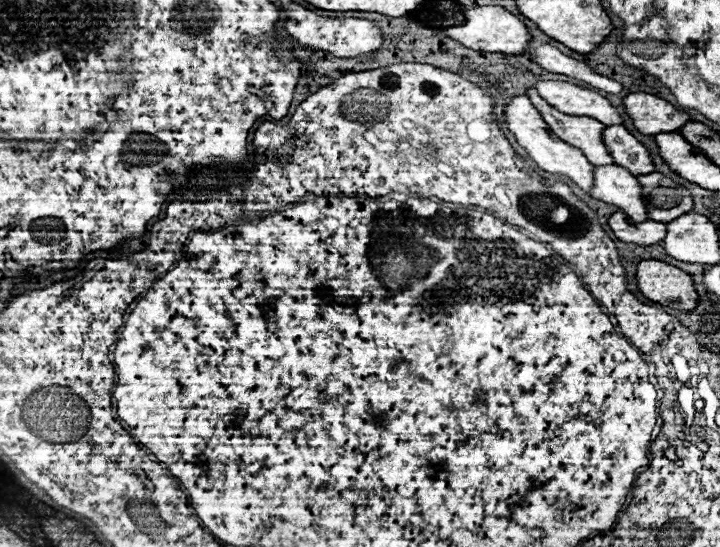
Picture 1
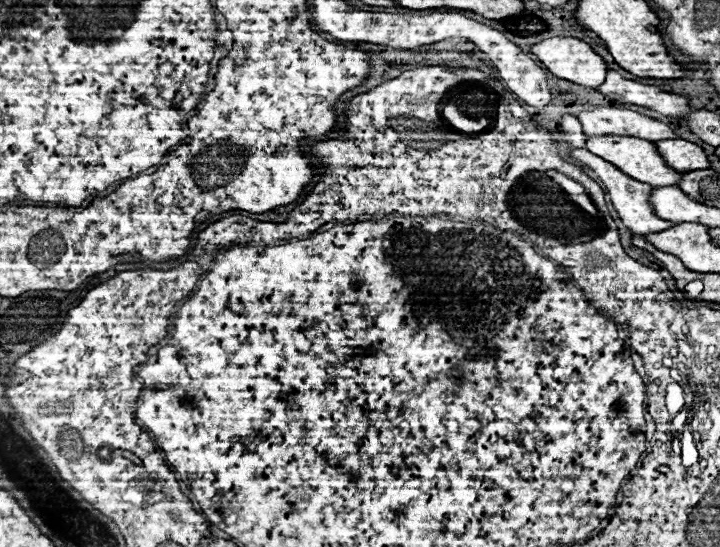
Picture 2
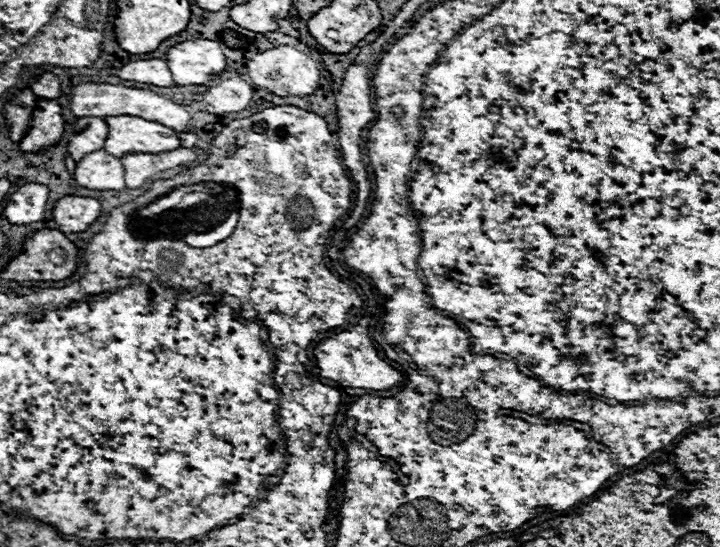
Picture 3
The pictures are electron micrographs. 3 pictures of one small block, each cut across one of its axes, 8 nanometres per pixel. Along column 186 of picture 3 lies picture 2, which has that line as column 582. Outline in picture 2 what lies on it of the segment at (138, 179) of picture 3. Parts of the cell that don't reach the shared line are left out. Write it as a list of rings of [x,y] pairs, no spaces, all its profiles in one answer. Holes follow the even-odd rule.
[[[584,148],[572,150],[570,154],[572,154],[572,158],[580,160],[580,162],[582,162],[582,164],[586,164],[586,166],[590,166],[590,168],[598,174],[598,178],[604,182],[604,186],[606,186],[608,194],[612,196],[612,204],[614,204],[614,208],[616,208],[616,212],[618,212],[620,220],[624,222],[624,226],[626,226],[632,234],[640,234],[640,236],[644,236],[644,234],[654,234],[654,232],[668,230],[670,226],[674,226],[672,222],[664,222],[662,218],[658,218],[658,216],[656,216],[656,212],[652,210],[650,194],[652,194],[652,190],[654,190],[654,188],[652,188],[650,184],[638,182],[638,180],[634,180],[634,178],[630,178],[630,176],[622,174],[616,166],[612,166],[612,164],[604,162],[602,158],[596,158],[592,152],[588,152],[588,150],[584,150]]]

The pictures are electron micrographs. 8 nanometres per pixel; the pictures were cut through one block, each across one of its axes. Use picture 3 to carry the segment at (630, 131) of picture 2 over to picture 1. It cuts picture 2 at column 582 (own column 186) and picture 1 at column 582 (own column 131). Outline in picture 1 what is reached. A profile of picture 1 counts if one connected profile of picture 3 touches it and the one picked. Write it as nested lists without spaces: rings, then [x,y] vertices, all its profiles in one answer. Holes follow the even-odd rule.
[[[540,80],[534,88],[550,106],[564,114],[590,116],[600,120],[604,126],[622,124],[622,118],[616,112],[616,108],[598,92],[558,80]]]

